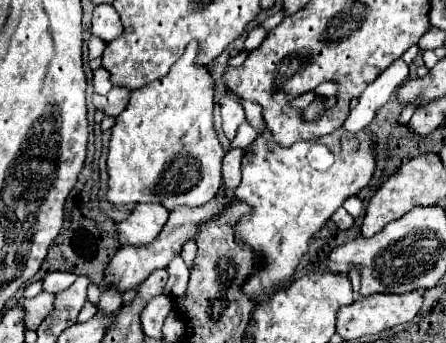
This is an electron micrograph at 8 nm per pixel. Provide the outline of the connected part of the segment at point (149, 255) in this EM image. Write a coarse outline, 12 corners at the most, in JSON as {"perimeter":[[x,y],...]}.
{"perimeter":[[230,199],[176,207],[148,245],[124,245],[106,267],[108,289],[138,287],[168,267],[198,223]]}

